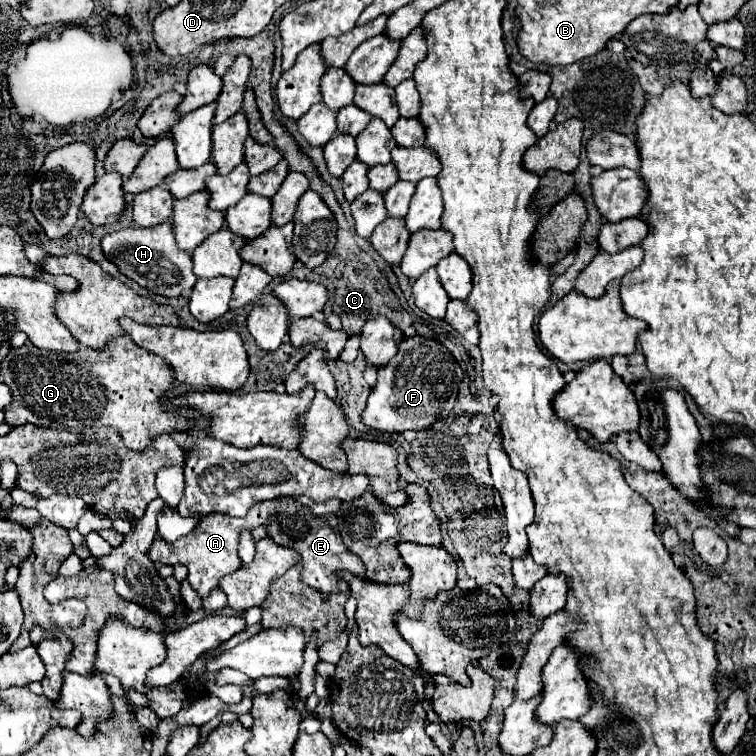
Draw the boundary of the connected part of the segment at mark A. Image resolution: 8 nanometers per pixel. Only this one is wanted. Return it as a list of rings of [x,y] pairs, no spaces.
[[[267,500],[254,505],[247,513],[246,518],[230,518],[226,514],[208,514],[198,522],[198,530],[194,534],[188,534],[186,538],[180,538],[174,544],[166,542],[154,542],[148,550],[148,558],[156,564],[184,564],[188,568],[188,582],[190,586],[200,594],[200,598],[206,598],[216,586],[218,580],[226,574],[232,574],[242,566],[238,558],[238,542],[240,534],[246,530],[252,530],[266,524],[266,518],[276,509],[279,500]]]

